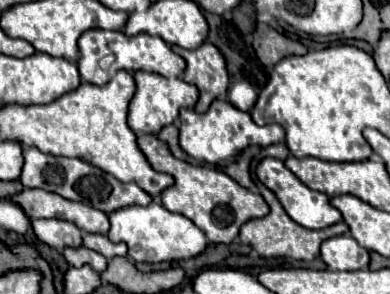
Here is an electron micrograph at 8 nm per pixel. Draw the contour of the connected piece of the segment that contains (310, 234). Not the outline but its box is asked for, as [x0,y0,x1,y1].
[240,184,348,260]

